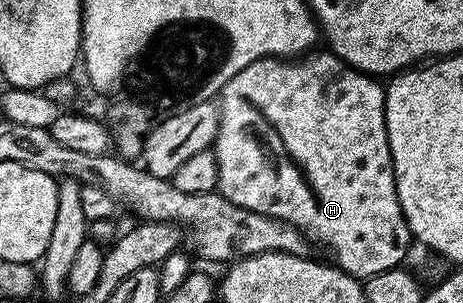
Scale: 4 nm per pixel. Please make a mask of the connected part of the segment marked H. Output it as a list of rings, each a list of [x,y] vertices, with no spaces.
[[[316,54],[295,61],[259,59],[219,88],[220,124],[214,144],[218,190],[234,205],[296,224],[313,244],[321,243],[333,251],[335,266],[363,281],[401,266],[408,246],[414,243],[398,201],[386,133],[386,87],[379,78],[356,71],[334,54]]]

